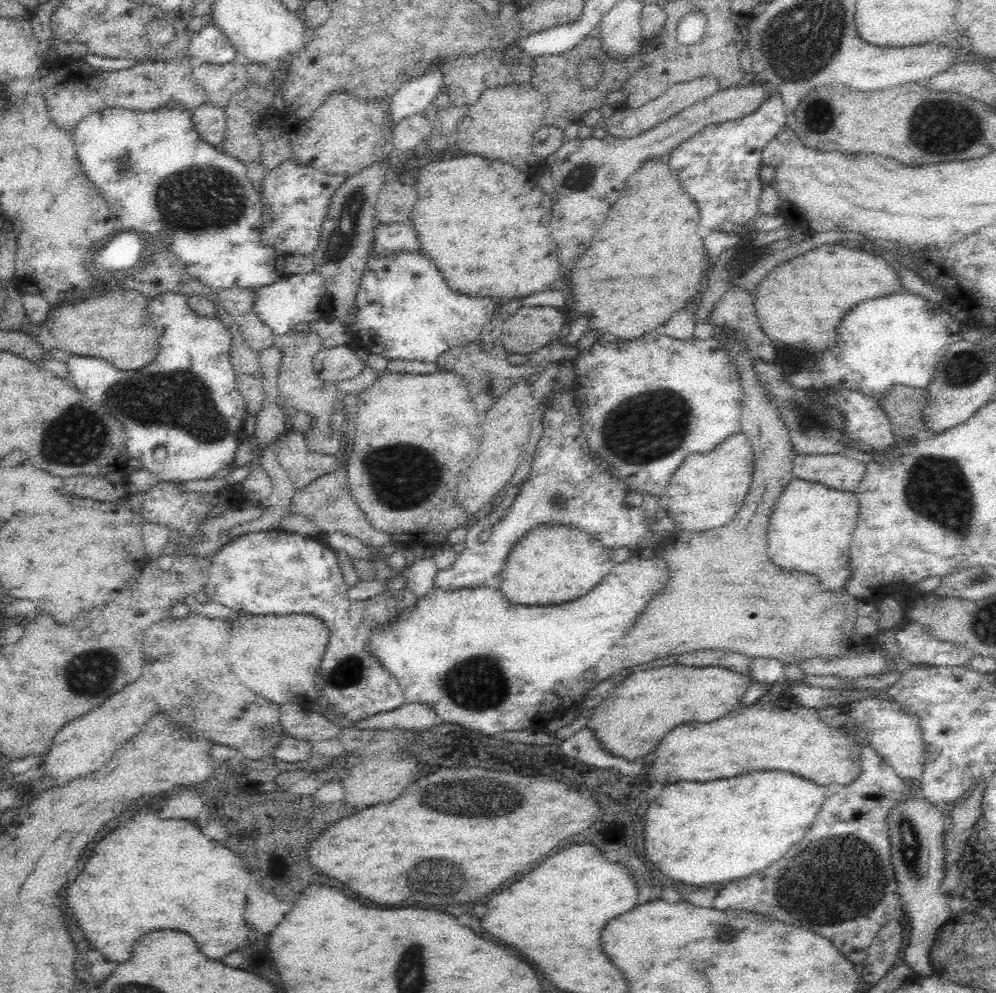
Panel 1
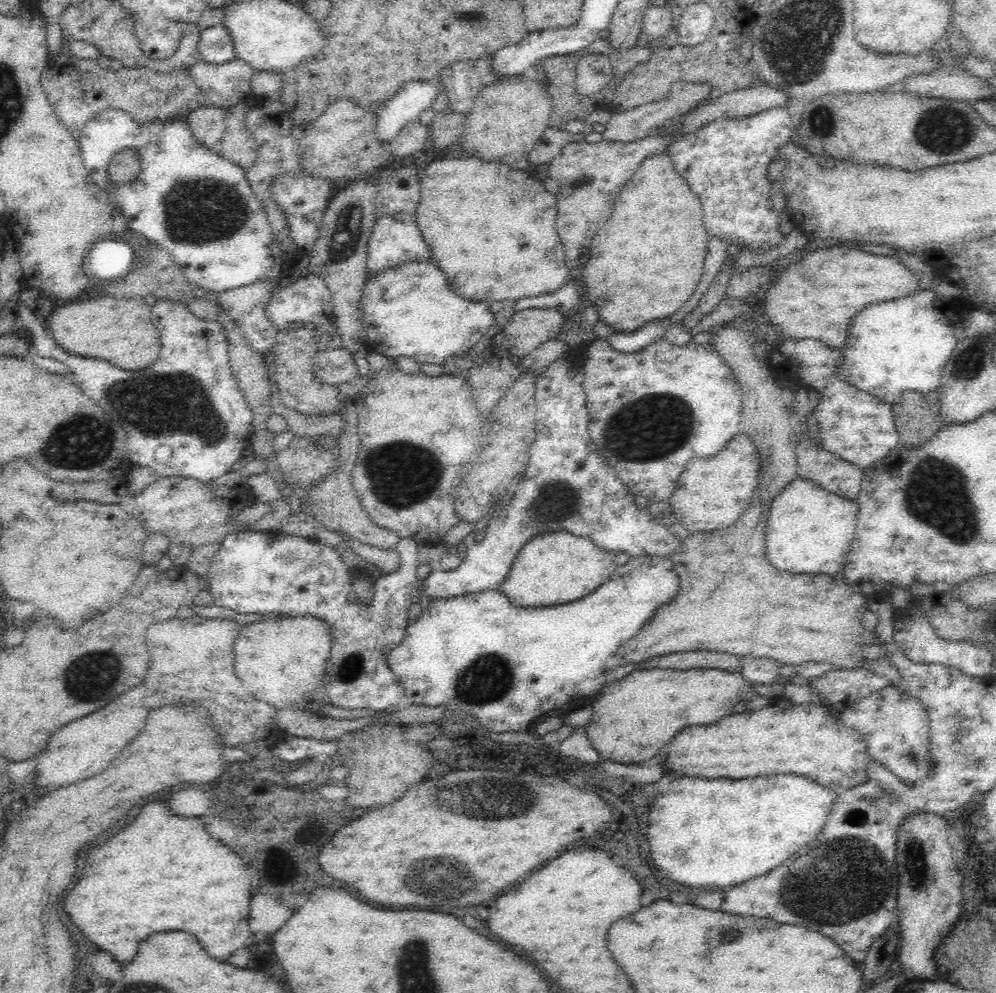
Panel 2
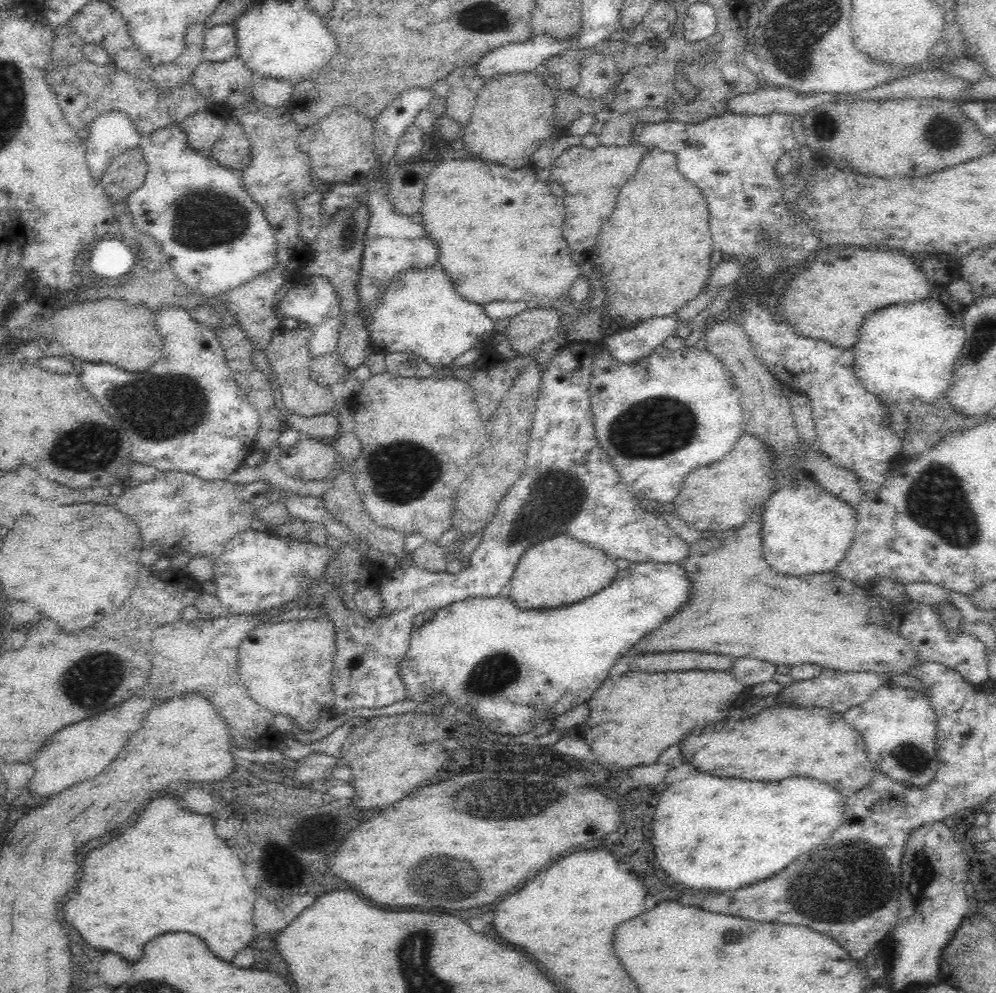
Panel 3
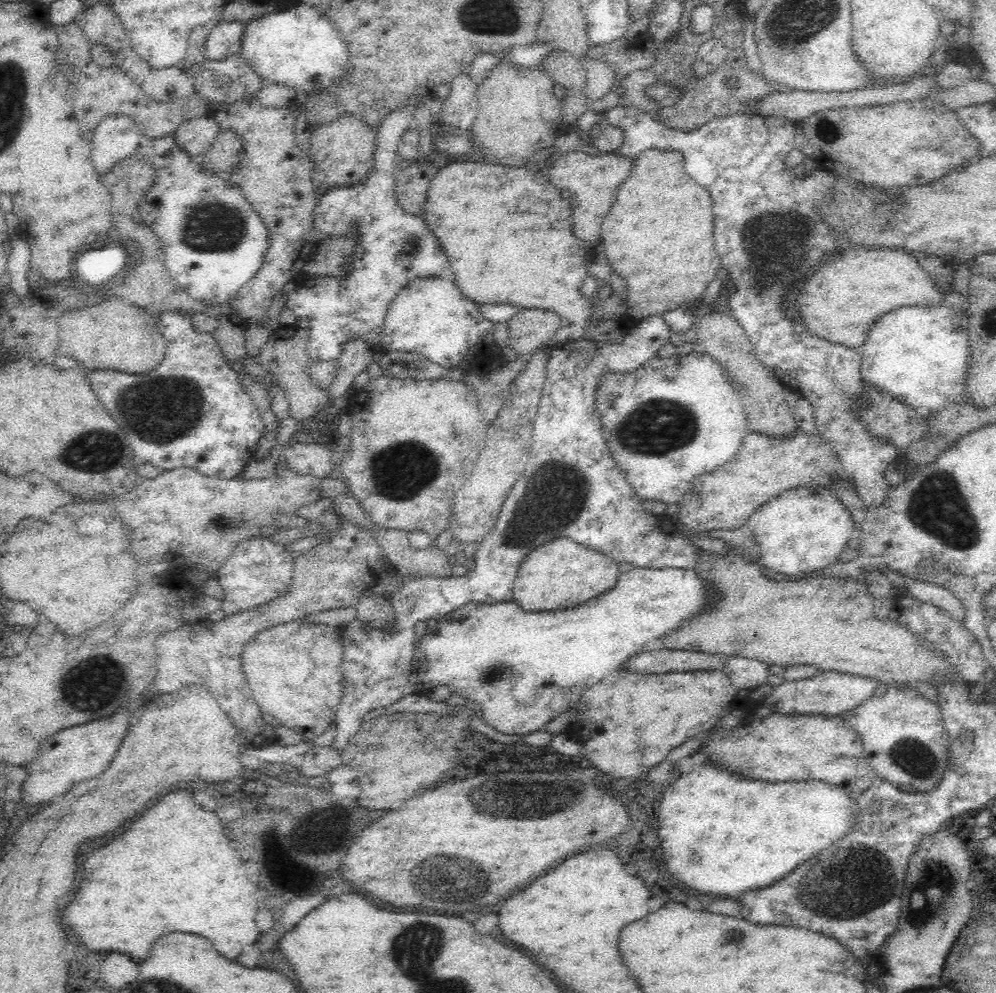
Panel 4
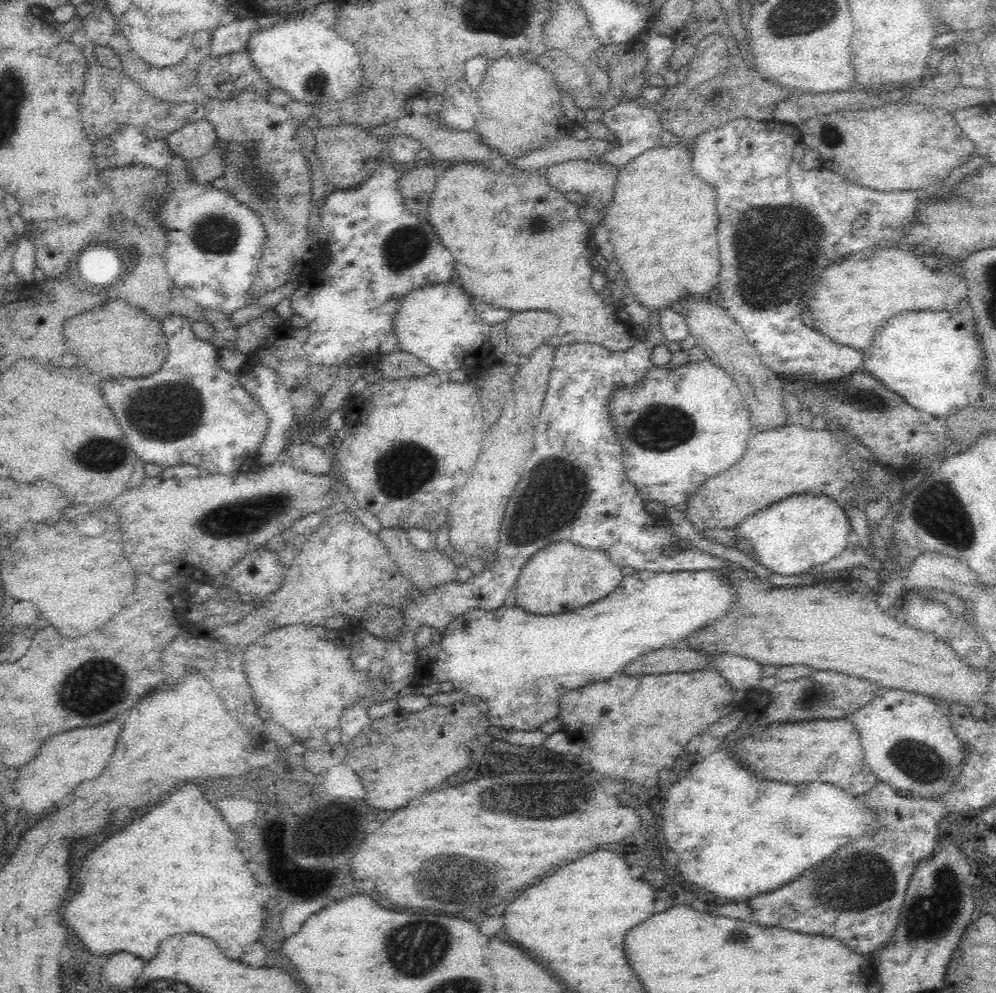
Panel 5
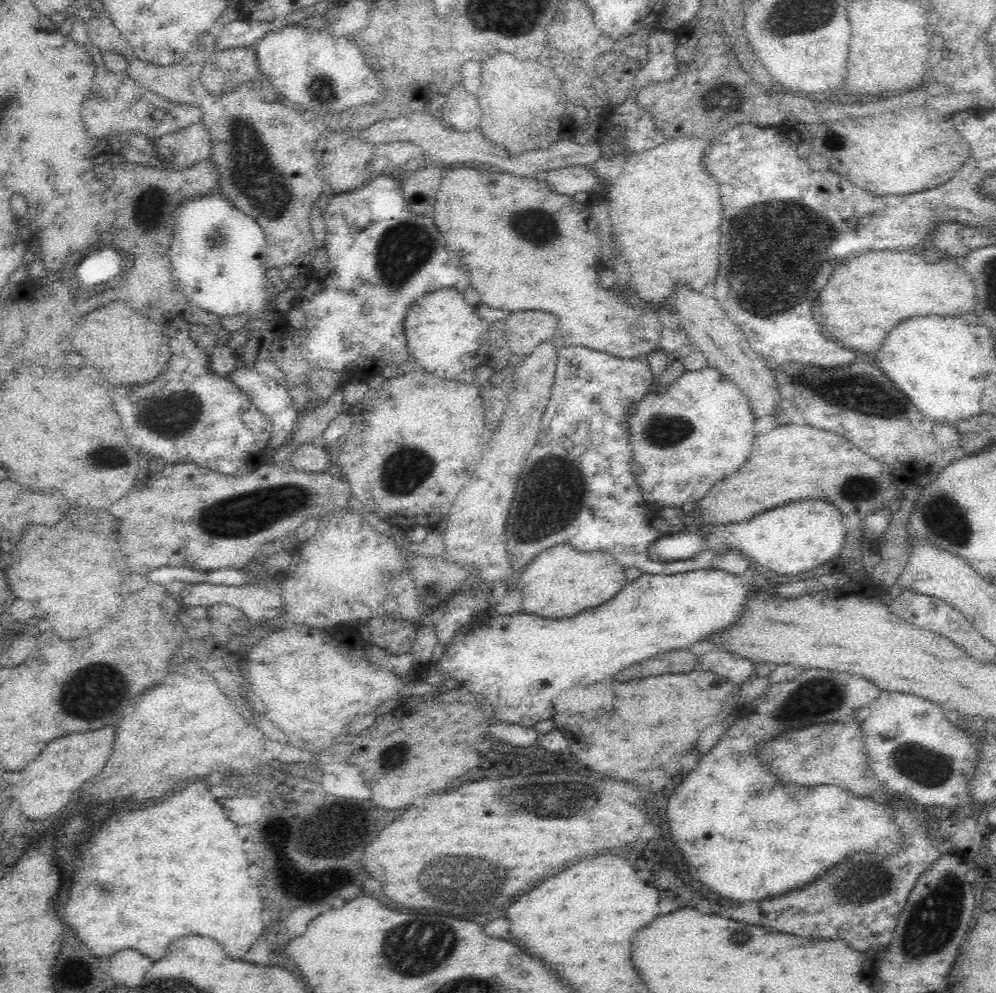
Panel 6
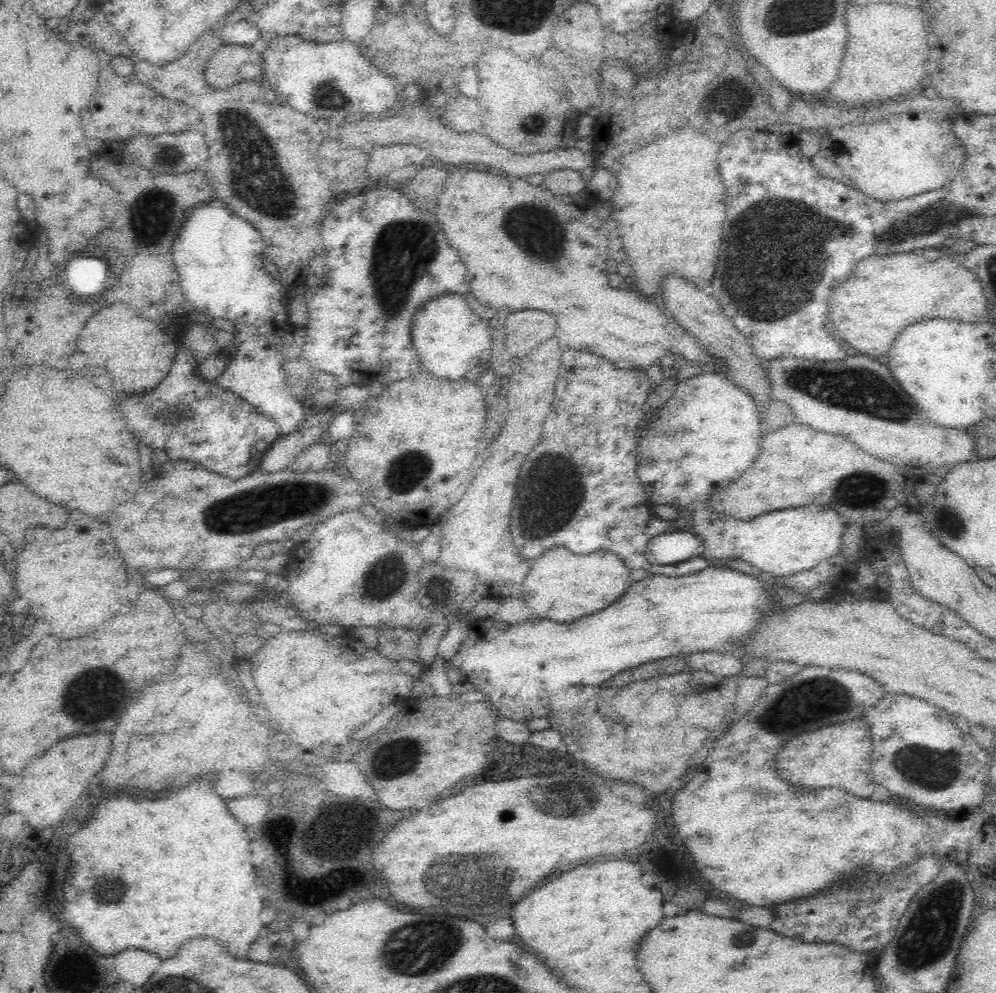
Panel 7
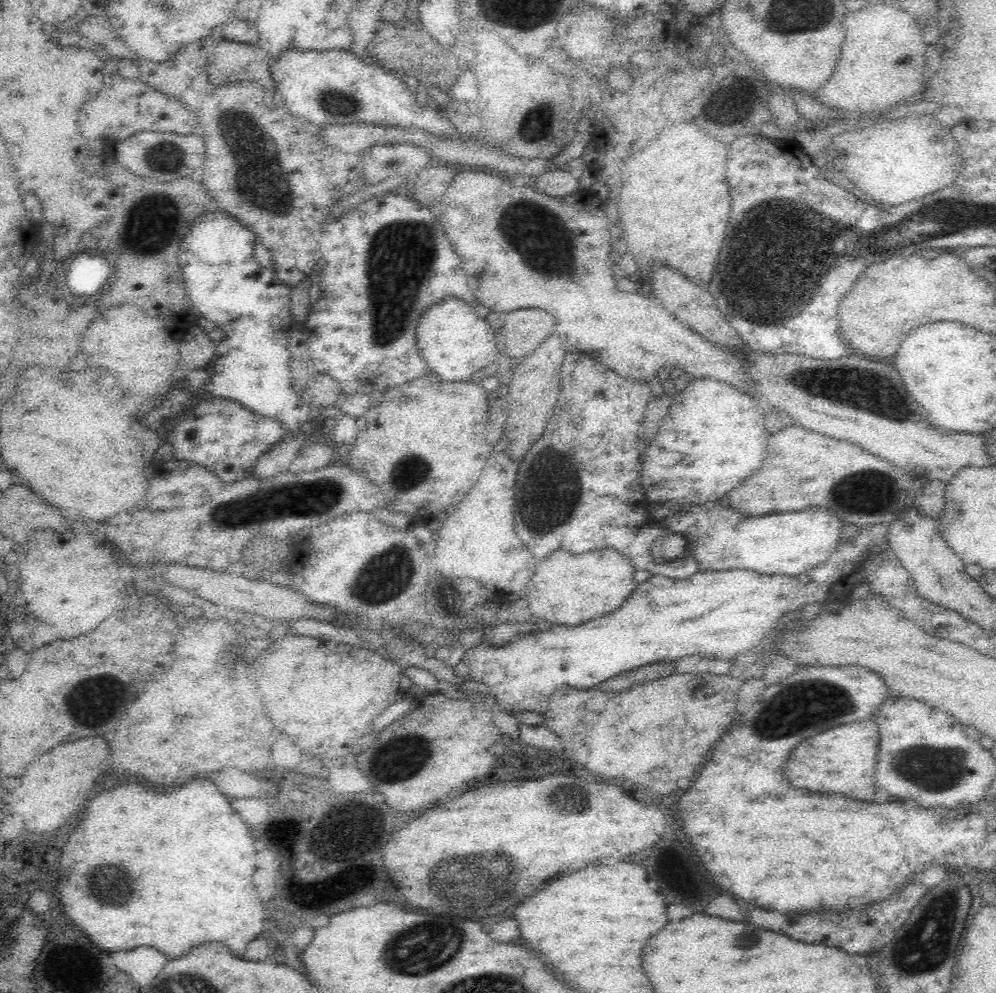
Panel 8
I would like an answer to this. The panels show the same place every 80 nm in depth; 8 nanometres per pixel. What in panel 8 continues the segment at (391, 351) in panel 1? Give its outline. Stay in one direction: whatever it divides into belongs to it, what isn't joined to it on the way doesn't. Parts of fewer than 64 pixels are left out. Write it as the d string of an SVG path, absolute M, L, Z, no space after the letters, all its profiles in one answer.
M446 298L430 306L420 318L416 338L427 367L432 368L442 380L450 382L470 380L478 370L496 362L502 354L502 348L496 348L494 332L486 320L480 320L474 308L458 298Z

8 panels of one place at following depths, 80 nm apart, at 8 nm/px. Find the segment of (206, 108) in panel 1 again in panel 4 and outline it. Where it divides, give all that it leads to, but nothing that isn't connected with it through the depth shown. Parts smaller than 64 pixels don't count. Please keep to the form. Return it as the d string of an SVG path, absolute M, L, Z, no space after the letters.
M200 117L183 122L171 136L193 158L204 153L222 129L214 117Z

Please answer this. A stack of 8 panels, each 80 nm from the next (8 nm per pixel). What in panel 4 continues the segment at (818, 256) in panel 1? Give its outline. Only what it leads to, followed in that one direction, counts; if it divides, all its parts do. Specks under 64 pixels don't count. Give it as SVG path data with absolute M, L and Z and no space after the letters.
M852 246L842 254L832 256L828 262L802 284L796 306L800 320L808 332L828 342L840 343L859 349L866 340L868 328L890 310L902 306L940 306L945 297L957 292L952 282L941 285L934 282L916 258L905 249L866 250L866 246Z

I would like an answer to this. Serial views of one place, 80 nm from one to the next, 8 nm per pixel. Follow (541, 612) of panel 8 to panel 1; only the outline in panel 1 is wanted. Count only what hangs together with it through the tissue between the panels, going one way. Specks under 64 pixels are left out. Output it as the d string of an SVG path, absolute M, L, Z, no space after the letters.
M562 524L538 525L514 545L494 586L512 604L560 604L590 592L614 565L611 551L586 531Z

